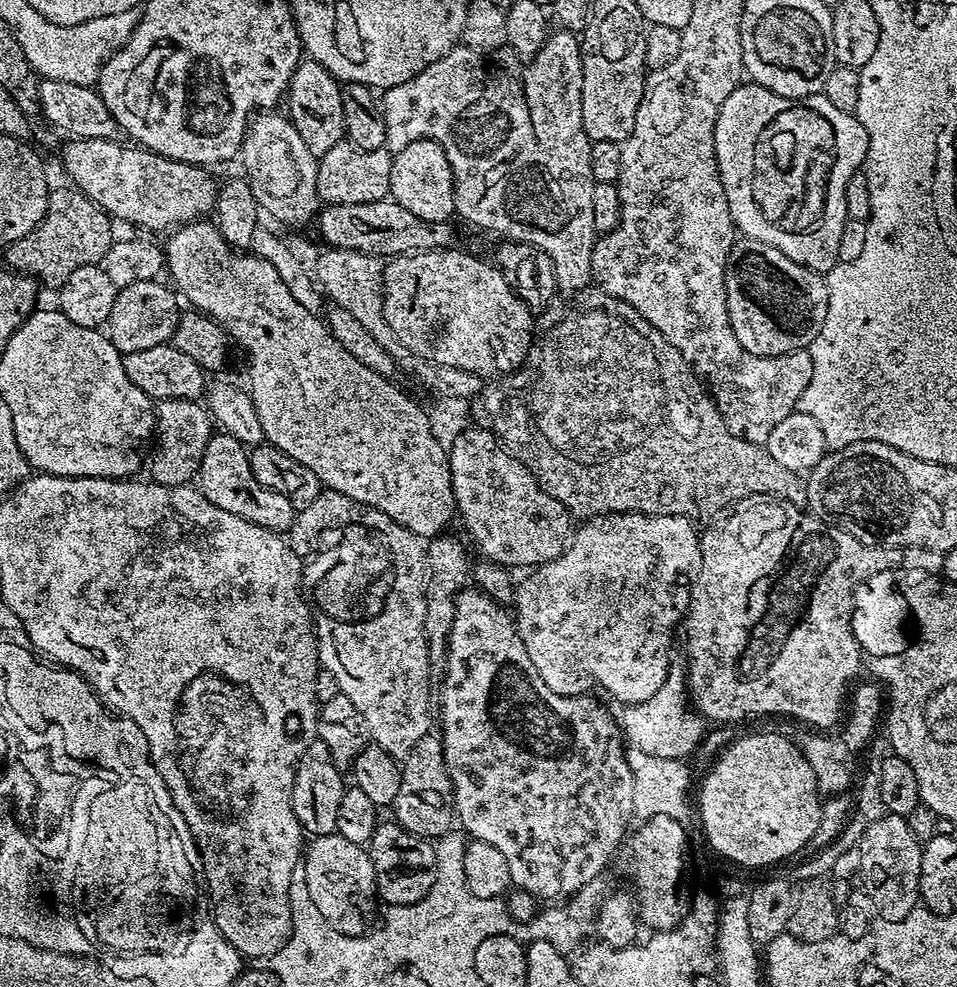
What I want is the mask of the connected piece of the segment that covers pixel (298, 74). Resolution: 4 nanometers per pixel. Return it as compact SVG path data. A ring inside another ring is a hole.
M310 58L301 59L288 83L286 115L306 142L307 149L316 157L324 156L326 150L338 146L338 142L345 139L341 87L337 77L331 76L322 65Z

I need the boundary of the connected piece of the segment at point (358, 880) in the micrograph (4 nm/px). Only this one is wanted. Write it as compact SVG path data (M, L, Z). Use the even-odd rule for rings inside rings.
M335 834L318 836L307 845L302 867L309 897L314 898L314 906L318 906L322 918L342 934L364 935L372 916L373 897L370 894L376 891L374 862L368 856L368 848L363 844L346 842L346 838Z

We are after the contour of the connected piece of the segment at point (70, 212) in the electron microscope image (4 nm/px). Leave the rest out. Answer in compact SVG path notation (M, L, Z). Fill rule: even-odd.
M75 186L53 187L44 216L35 228L3 249L4 260L13 272L22 272L52 290L58 290L82 266L100 264L114 239L113 217ZM44 283L44 284L43 284Z

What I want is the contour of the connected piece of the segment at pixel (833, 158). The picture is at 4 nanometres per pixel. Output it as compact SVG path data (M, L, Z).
M741 82L734 94L722 102L722 110L718 110L718 122L714 126L714 150L718 158L718 170L722 178L722 186L726 190L726 202L730 206L730 218L734 222L737 233L741 237L766 242L766 246L774 246L786 254L794 262L806 266L810 270L827 274L838 263L838 241L842 238L842 226L848 219L846 210L846 182L850 182L850 174L861 171L866 150L868 149L868 135L863 126L856 121L850 112L837 110L822 94L807 96L801 100L782 98L755 82Z

